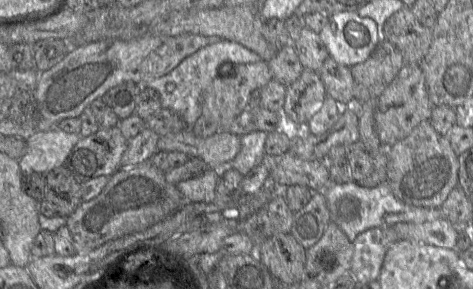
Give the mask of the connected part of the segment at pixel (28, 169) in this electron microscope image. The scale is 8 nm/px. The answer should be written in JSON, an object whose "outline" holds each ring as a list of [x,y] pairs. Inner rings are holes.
{"outline":[[[56,127],[37,131],[26,140],[24,154],[18,160],[22,175],[47,174],[64,166],[71,149],[80,138],[79,134],[67,133]]]}

